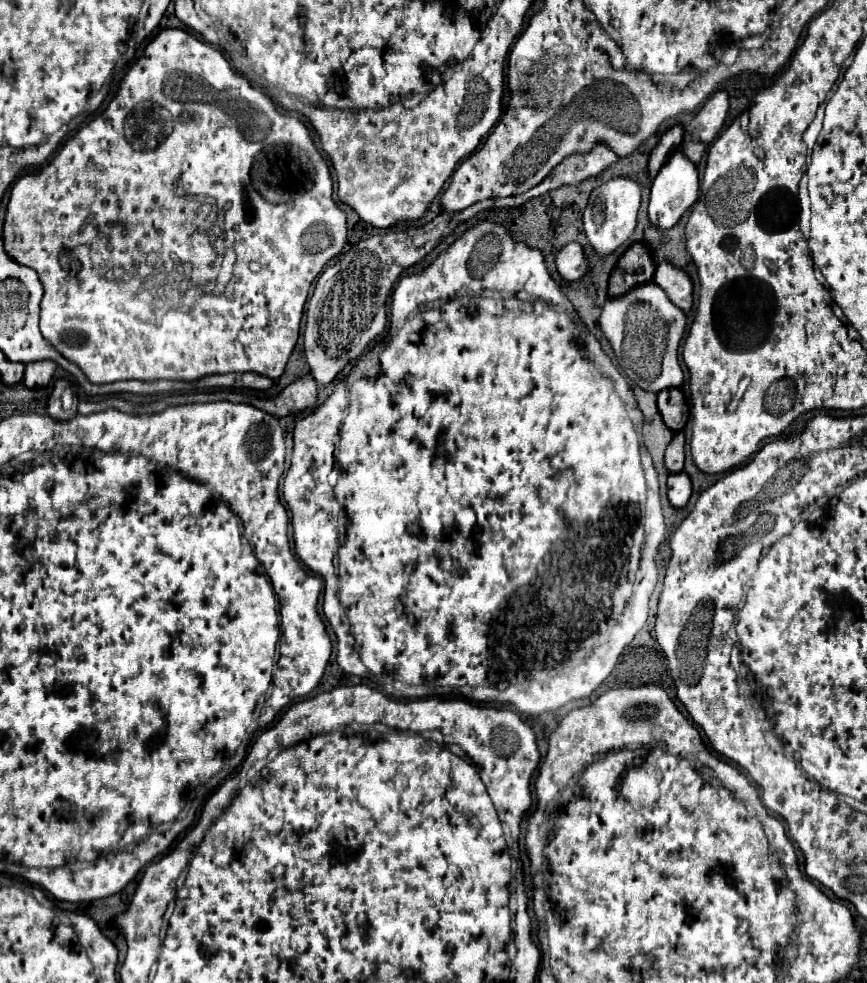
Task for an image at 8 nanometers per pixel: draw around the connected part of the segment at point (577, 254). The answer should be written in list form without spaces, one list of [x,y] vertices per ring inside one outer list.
[[[570,242],[568,246],[564,246],[556,256],[556,268],[562,274],[562,278],[568,282],[584,278],[590,266],[588,266],[588,258],[584,254],[582,244]]]

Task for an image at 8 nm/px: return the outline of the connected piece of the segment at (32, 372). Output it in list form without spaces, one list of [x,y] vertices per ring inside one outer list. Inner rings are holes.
[[[38,360],[38,362],[30,362],[30,364],[26,364],[24,384],[26,384],[28,388],[46,386],[46,384],[52,380],[54,370],[56,370],[56,364],[52,364],[50,360]]]

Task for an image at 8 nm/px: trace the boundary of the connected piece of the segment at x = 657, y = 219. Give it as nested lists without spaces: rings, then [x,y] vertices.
[[[676,150],[668,164],[664,164],[664,168],[660,168],[658,176],[654,178],[652,184],[652,194],[650,194],[650,206],[648,206],[648,216],[650,222],[658,228],[672,228],[680,216],[698,200],[698,168],[696,164],[692,164],[692,160],[688,160],[688,156],[684,156],[682,150]]]

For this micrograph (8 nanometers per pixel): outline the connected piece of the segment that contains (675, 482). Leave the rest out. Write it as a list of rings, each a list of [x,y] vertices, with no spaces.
[[[678,472],[678,474],[668,476],[668,498],[674,508],[686,506],[690,494],[692,494],[692,482],[686,472]]]

